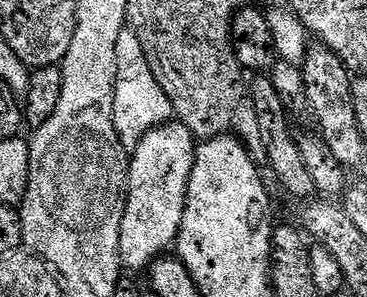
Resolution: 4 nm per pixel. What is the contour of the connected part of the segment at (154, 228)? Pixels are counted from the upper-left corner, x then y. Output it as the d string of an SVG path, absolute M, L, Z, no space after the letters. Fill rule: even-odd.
M171 120L153 130L146 131L137 139L135 150L128 162L128 189L126 191L126 211L118 231L121 265L128 271L145 271L151 263L167 253L170 245L177 243L182 229L182 217L185 214L186 190L189 188L190 174L193 172L196 136L189 126L178 120Z

